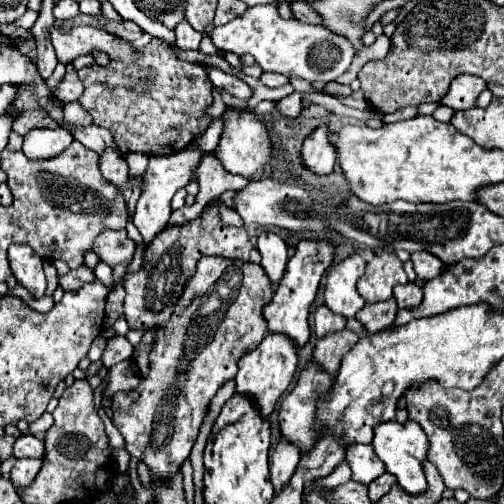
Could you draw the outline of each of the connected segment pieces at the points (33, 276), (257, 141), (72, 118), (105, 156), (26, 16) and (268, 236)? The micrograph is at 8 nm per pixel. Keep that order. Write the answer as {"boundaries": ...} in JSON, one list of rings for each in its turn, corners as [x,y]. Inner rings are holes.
{"boundaries":[[[[11,245],[9,247],[9,265],[11,273],[19,285],[23,285],[31,295],[41,297],[47,289],[45,273],[43,273],[43,259],[35,255],[29,245]]],[[[225,109],[221,119],[225,121],[225,125],[223,125],[223,133],[221,133],[215,157],[229,173],[237,173],[243,177],[259,177],[265,171],[265,165],[273,159],[269,133],[265,125],[257,119],[257,115],[249,111],[235,111],[235,109]]],[[[79,101],[67,103],[67,105],[63,107],[63,111],[65,111],[67,123],[73,123],[73,125],[93,125],[91,115],[83,109],[83,105],[81,105]]],[[[105,149],[99,153],[99,171],[109,183],[115,183],[115,187],[123,187],[123,183],[129,181],[127,161],[115,149]]],[[[27,9],[27,11],[21,17],[16,19],[15,24],[18,27],[30,29],[36,22],[38,16],[39,16],[38,12]]],[[[261,233],[257,237],[257,249],[261,253],[261,267],[265,269],[271,283],[279,283],[287,269],[287,245],[277,233]]]]}

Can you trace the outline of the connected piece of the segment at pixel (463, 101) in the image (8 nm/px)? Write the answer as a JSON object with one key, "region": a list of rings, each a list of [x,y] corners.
{"region":[[[459,75],[451,83],[449,91],[441,97],[439,103],[441,105],[447,105],[447,107],[451,107],[455,111],[469,109],[469,107],[475,105],[475,99],[477,99],[477,95],[483,89],[487,89],[487,83],[483,79],[479,79],[475,75]]]}

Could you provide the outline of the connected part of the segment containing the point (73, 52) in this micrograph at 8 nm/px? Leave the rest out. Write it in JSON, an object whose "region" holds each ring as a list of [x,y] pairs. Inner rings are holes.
{"region":[[[49,27],[49,39],[61,63],[71,63],[79,55],[87,55],[93,49],[101,49],[111,57],[121,59],[123,63],[131,63],[137,55],[131,45],[103,29],[95,27]]]}

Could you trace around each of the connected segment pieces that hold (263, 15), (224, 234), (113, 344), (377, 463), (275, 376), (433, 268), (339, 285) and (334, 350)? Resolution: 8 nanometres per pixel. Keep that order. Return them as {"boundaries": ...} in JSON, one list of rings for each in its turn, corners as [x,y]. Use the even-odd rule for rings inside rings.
{"boundaries":[[[[277,3],[249,7],[243,15],[235,17],[227,25],[215,27],[211,39],[217,49],[231,51],[235,55],[245,55],[245,53],[253,55],[263,71],[283,73],[287,77],[297,75],[311,83],[335,81],[339,75],[343,75],[349,69],[351,59],[355,55],[353,43],[347,37],[333,33],[327,27],[307,25],[297,19],[291,21],[281,19],[277,13]]],[[[213,199],[205,205],[199,219],[187,221],[181,227],[165,227],[145,247],[145,263],[137,273],[125,277],[125,317],[131,329],[155,329],[167,323],[175,307],[175,299],[183,293],[183,283],[195,273],[199,257],[221,256],[249,261],[249,235],[241,227],[229,227],[219,217],[219,201]]],[[[111,337],[107,341],[107,347],[103,351],[101,361],[105,367],[111,367],[119,361],[131,359],[131,355],[133,355],[133,345],[127,341],[127,337]]],[[[359,445],[359,447],[349,447],[347,449],[347,463],[353,471],[351,479],[363,485],[369,485],[373,479],[377,479],[383,473],[383,463],[375,455],[371,445]]],[[[267,333],[255,351],[249,351],[243,355],[243,359],[239,359],[237,367],[239,371],[235,375],[235,393],[249,397],[255,403],[259,415],[267,417],[275,409],[277,399],[293,381],[293,375],[297,371],[297,347],[283,335]]],[[[429,251],[411,253],[411,261],[419,279],[433,279],[435,275],[441,273],[441,267],[443,267],[443,263],[435,259],[435,255],[431,255]]],[[[359,253],[349,255],[327,273],[325,283],[325,305],[343,317],[355,317],[365,305],[365,299],[357,293],[357,279],[365,273],[365,261]]],[[[343,329],[343,331],[335,331],[331,335],[325,335],[321,339],[317,339],[317,345],[313,349],[313,359],[327,369],[329,373],[337,373],[339,363],[343,359],[343,355],[347,351],[351,351],[351,347],[359,341],[357,333]]]]}

